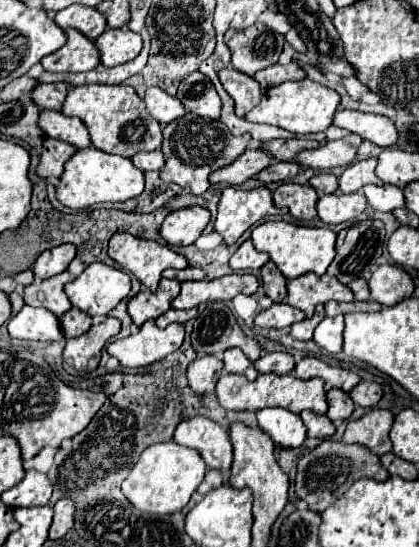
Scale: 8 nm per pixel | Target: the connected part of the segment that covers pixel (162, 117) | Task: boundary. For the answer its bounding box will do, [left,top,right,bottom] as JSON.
[146,87,184,125]

